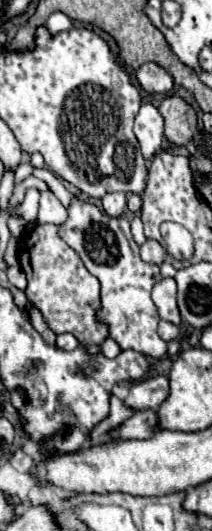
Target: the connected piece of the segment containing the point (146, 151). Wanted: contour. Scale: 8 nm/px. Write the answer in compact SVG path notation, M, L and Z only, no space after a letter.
M142 104L134 122L134 134L140 142L140 148L146 160L160 150L164 142L164 120L156 106Z

